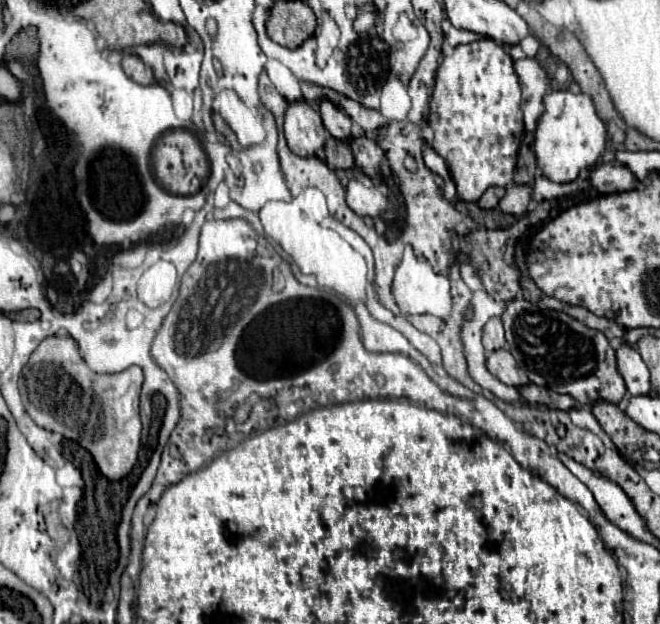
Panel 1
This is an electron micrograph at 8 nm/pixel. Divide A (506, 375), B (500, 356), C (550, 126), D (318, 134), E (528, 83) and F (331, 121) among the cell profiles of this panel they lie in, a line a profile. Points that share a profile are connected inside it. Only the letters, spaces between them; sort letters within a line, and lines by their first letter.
A B
C
D
E
F

